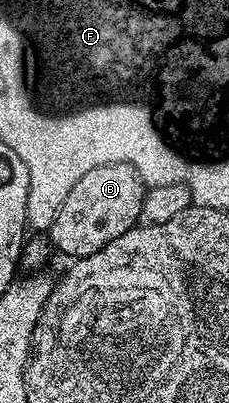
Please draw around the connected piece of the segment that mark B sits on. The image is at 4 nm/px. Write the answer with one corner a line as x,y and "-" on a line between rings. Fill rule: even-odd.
128,163
92,167
88,175
80,175
64,203
60,203
60,211
56,211
48,230
49,244
53,248
55,245
67,259
87,257
100,251
112,243
112,239
120,239
120,235
139,224
146,190
137,171

